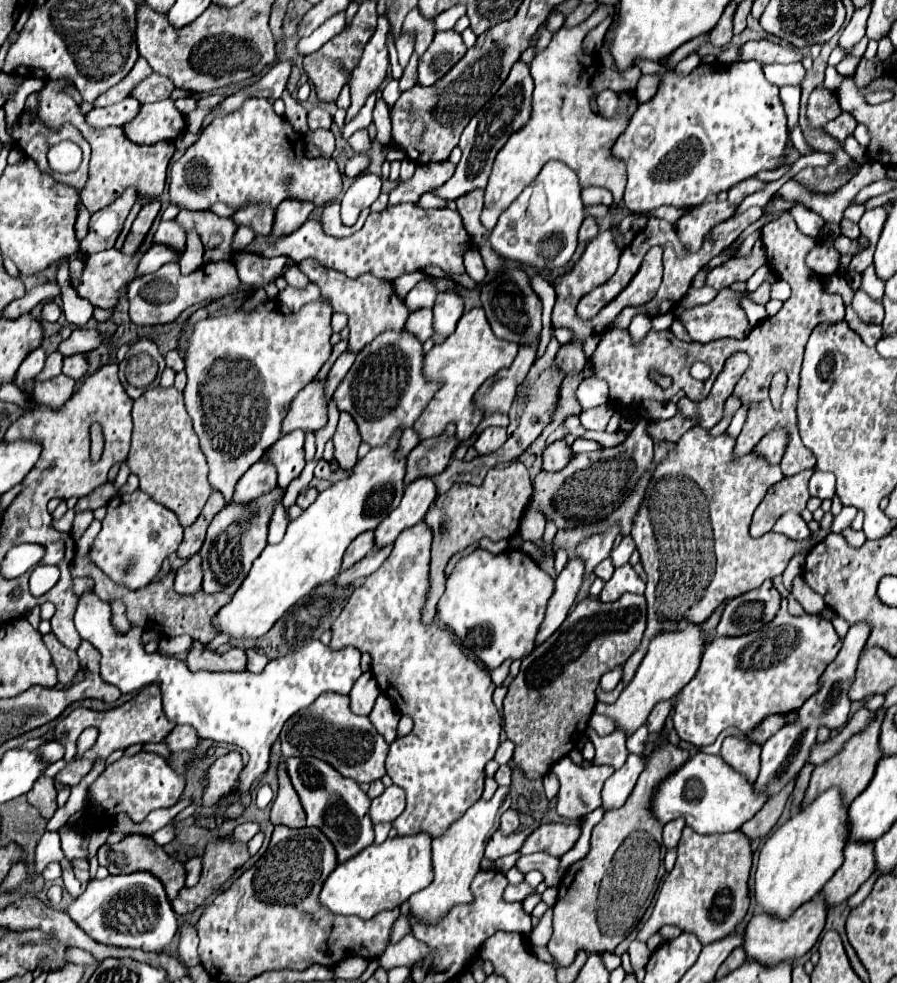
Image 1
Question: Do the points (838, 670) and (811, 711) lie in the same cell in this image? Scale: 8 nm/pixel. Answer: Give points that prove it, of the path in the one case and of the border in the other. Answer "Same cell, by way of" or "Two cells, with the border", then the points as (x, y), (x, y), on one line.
Same cell, by way of (824, 692)

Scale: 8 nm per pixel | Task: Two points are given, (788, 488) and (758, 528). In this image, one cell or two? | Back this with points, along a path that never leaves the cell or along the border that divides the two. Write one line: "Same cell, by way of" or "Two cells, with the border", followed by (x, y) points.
Same cell, by way of (777, 509)

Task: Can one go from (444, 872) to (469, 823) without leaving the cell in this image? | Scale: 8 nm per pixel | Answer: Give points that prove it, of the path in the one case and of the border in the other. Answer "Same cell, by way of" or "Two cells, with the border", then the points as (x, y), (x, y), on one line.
Same cell, by way of (451, 869)

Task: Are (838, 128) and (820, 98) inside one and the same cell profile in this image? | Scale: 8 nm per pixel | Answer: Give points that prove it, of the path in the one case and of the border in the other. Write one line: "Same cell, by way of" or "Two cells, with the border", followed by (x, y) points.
Two cells, with the border (822, 129), (827, 123), (829, 123), (829, 121), (832, 121), (833, 119), (839, 117), (839, 115), (841, 115), (842, 112)

